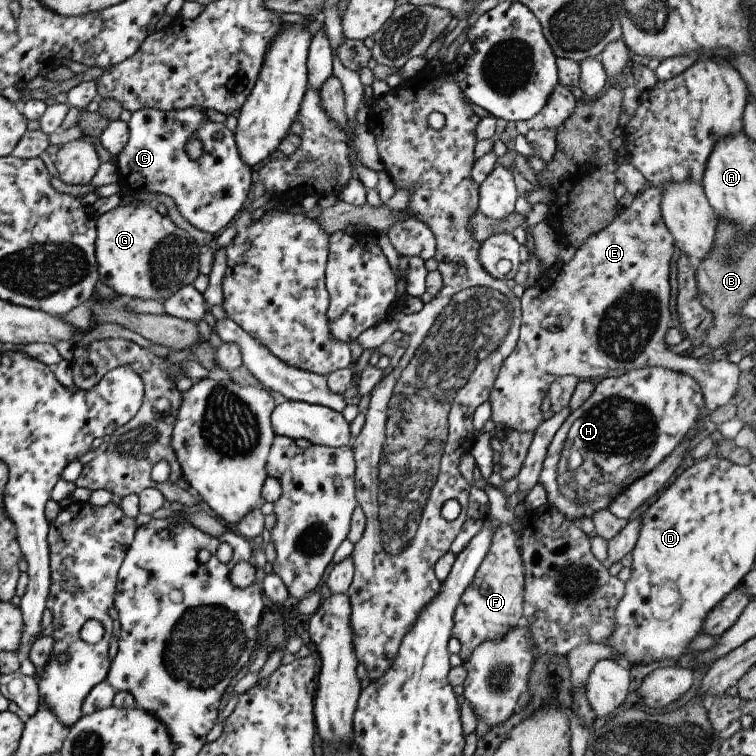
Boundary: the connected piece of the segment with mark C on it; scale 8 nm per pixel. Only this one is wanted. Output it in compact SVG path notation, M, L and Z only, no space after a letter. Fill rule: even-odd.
M142 108L130 112L127 128L129 138L123 150L113 159L117 166L119 188L125 192L138 193L145 198L157 193L164 194L173 200L177 212L202 232L209 232L217 236L225 227L229 226L243 209L243 204L250 198L255 171L250 169L239 158L239 152L234 141L234 132L229 131L225 124L207 120L199 108L185 108L185 110L160 111L159 109ZM191 136L197 136L202 144L202 155L196 160L190 160L185 150L185 144Z

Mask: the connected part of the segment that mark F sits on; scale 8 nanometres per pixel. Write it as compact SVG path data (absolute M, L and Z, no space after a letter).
M501 524L492 532L489 548L482 558L471 584L465 588L465 592L459 598L459 604L453 614L453 628L451 628L451 637L456 638L460 644L459 658L467 660L471 652L485 640L499 640L507 628L515 626L522 622L522 602L524 589L524 568L519 554L519 534L515 535L511 524Z

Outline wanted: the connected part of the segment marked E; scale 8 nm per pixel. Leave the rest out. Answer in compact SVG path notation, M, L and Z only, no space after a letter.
M648 187L643 192L634 196L634 199L630 203L630 206L618 211L615 218L607 225L601 232L596 232L593 236L589 236L577 250L574 250L574 255L569 262L557 262L555 265L551 265L547 270L544 270L543 274L535 280L533 286L526 288L520 297L520 327L517 342L515 348L511 351L511 354L503 360L501 368L499 368L493 388L489 392L489 404L491 404L490 419L494 424L503 424L503 426L510 427L513 431L533 431L539 426L539 423L543 421L546 415L541 413L541 400L545 398L548 386L553 380L561 378L562 376L575 376L579 381L587 381L590 378L595 380L603 379L604 377L629 372L635 369L642 369L645 367L661 367L665 369L671 369L672 371L686 374L697 381L699 388L703 395L703 406L705 406L705 414L707 417L713 410L717 410L719 406L723 406L730 402L731 396L737 392L739 388L739 369L737 365L721 359L718 361L712 360L711 362L701 362L693 357L679 356L671 352L671 348L667 348L668 344L665 344L665 332L669 328L669 322L671 322L671 314L669 313L669 262L671 262L671 254L673 254L674 240L669 230L664 225L661 218L661 211L659 208L659 202L661 202L661 193L658 188Z

